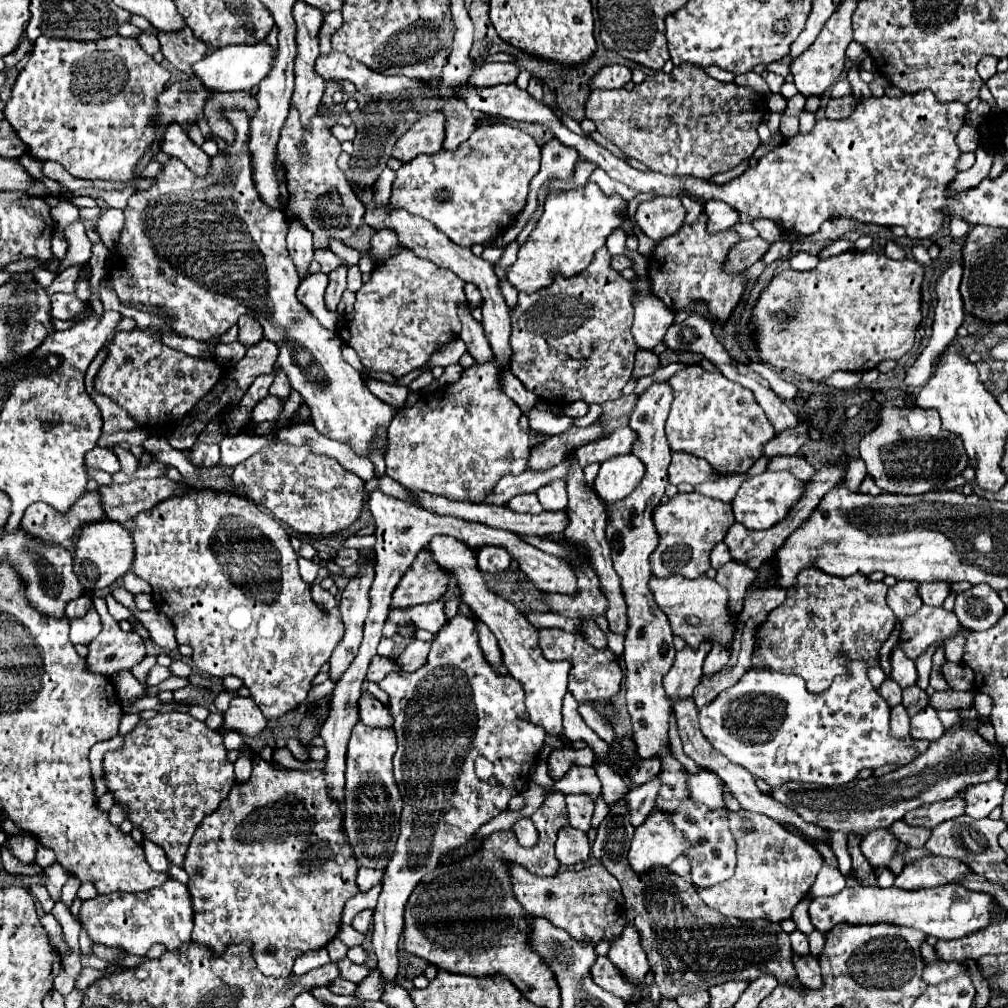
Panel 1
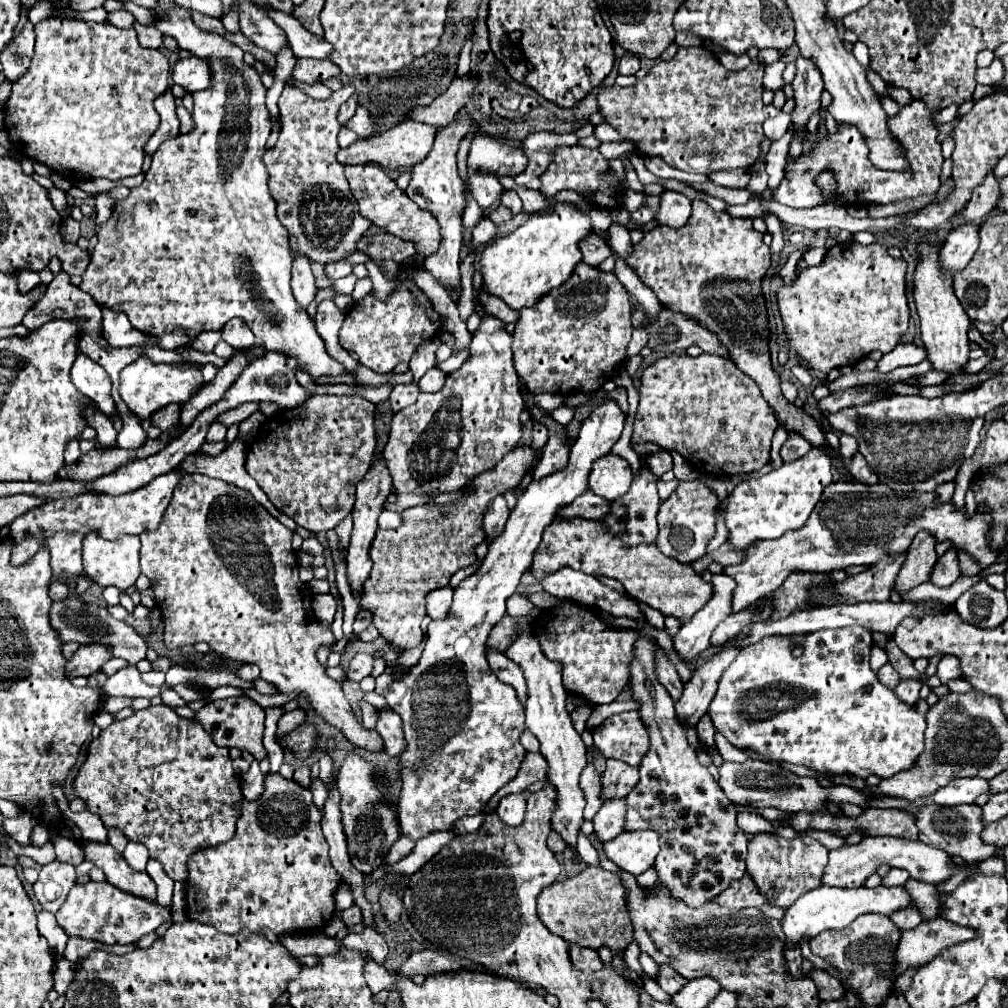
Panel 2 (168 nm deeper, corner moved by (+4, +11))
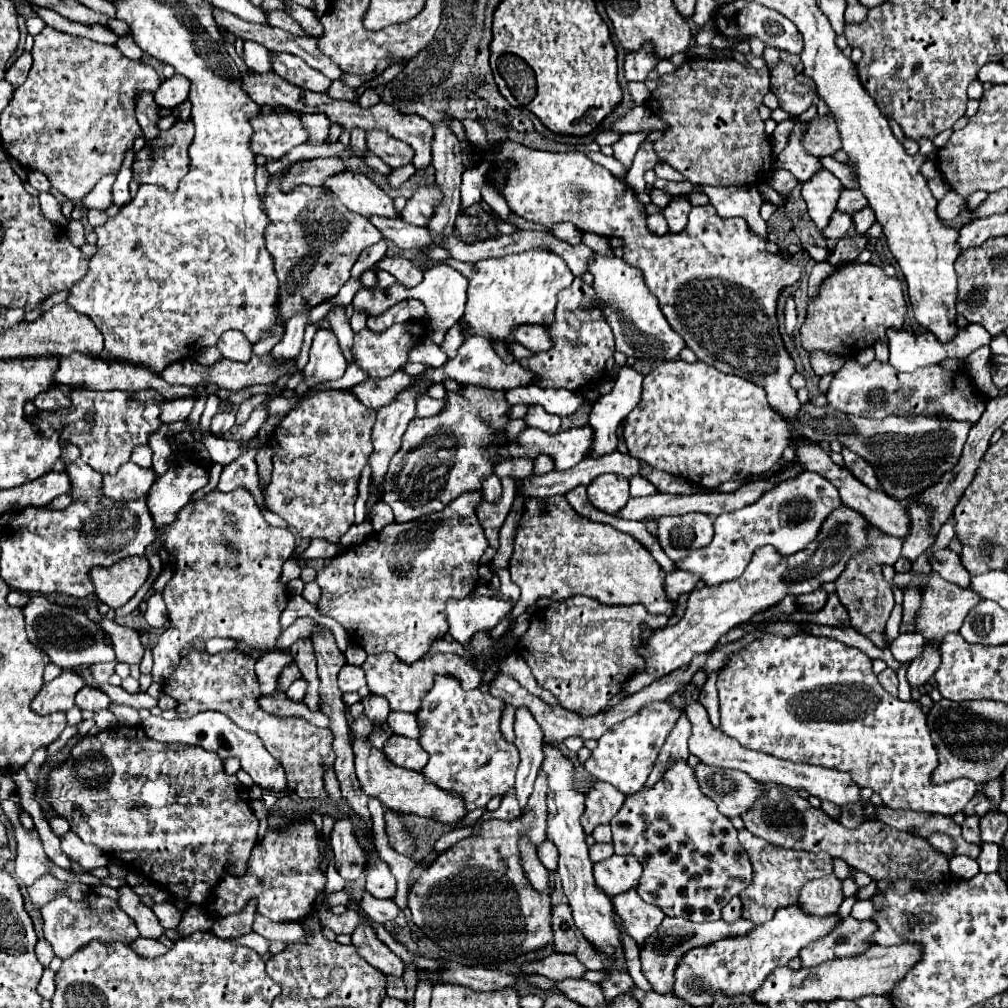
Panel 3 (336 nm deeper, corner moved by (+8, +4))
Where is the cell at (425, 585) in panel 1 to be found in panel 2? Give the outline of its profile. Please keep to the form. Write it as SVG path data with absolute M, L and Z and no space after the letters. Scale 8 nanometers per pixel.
M517 446L505 456L505 460L501 460L501 464L497 464L497 468L471 480L463 488L467 494L459 502L409 508L401 514L399 528L377 530L369 548L373 568L363 582L361 608L371 612L373 626L389 644L407 650L421 642L421 618L427 616L425 596L431 590L447 586L457 570L471 566L477 560L475 548L485 540L483 516L487 504L493 496L515 488L523 480L527 468L531 468L533 460L535 452L531 448Z

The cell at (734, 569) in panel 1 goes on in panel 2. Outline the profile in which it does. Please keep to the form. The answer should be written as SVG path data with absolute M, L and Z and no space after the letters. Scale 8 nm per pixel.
M725 574L713 576L713 598L693 616L691 622L683 624L677 636L673 638L675 650L683 660L697 660L699 654L709 646L709 638L717 624L731 614L731 596L733 596L733 578Z

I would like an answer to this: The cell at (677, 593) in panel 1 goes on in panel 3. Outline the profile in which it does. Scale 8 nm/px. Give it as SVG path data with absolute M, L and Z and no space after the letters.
M563 495L543 499L543 505L547 513L541 513L541 499L527 499L525 503L525 515L519 521L519 529L515 535L515 549L511 555L511 575L513 583L521 589L521 599L517 601L515 609L517 613L525 611L527 605L537 601L539 597L549 597L553 601L561 601L573 595L587 595L591 599L597 599L605 605L643 605L651 613L663 613L663 615L675 615L677 601L671 601L663 589L665 583L665 569L653 559L653 555L631 535L617 531L611 525L591 521L579 513L567 503Z

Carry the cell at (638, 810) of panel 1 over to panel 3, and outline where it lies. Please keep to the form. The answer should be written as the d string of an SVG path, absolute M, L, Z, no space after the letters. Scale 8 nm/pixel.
M595 843L591 849L589 849L589 857L591 861L601 861L601 859L607 859L609 855L613 855L613 843Z

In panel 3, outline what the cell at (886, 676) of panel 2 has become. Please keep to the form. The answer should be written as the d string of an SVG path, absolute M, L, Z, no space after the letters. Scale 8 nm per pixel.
M887 667L885 671L881 671L881 673L877 675L877 679L879 679L881 687L883 687L889 695L897 697L897 673L895 673L895 671L891 671L891 669Z

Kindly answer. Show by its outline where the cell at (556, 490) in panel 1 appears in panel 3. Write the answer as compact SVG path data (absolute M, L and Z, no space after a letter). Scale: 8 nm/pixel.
M527 427L523 433L519 433L517 439L527 441L525 447L529 449L541 449L541 453L547 453L553 459L557 471L565 471L587 455L587 451L591 449L593 431L589 427L579 427L549 435L541 429Z

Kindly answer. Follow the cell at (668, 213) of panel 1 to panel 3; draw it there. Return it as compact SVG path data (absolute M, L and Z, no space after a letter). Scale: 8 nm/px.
M673 199L665 209L663 215L669 225L669 233L679 233L687 225L687 215L691 211L691 203L685 199Z

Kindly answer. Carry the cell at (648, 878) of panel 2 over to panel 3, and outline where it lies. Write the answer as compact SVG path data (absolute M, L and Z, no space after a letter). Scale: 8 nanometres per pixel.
M637 889L625 891L625 895L617 895L613 899L615 911L619 913L627 934L635 939L635 943L643 949L645 939L661 925L665 913L657 905L645 903L639 895Z

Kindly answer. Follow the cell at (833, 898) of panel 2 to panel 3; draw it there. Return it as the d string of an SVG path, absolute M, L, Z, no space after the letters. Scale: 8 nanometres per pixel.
M795 903L791 907L781 907L769 923L757 925L747 935L721 939L711 947L695 947L687 951L677 963L673 993L683 997L691 1007L709 1005L711 991L719 991L719 989L727 995L753 993L773 973L775 967L787 965L787 961L797 957L803 947L807 947L817 939L823 939L841 921L843 919L839 913L825 915L825 917L807 913L801 907L801 903Z

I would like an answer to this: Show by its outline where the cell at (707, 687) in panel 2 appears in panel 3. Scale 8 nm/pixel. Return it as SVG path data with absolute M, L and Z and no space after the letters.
M683 711L681 717L677 719L673 731L669 733L669 739L661 747L657 763L655 763L653 771L651 771L645 787L651 787L653 783L657 783L661 779L661 775L665 773L665 769L671 765L671 761L675 761L675 759L687 759L689 757L689 749L687 749L689 731L691 731L691 723L689 723L689 719L685 719L685 711Z

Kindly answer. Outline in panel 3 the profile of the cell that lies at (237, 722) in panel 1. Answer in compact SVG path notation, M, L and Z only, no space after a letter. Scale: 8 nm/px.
M203 711L197 713L195 717L189 719L163 719L163 717L149 717L147 721L143 721L143 729L145 733L155 739L155 741L163 741L163 743L189 743L189 745L199 745L205 751L213 751L217 753L221 759L229 759L229 757L239 757L241 767L253 777L253 781L257 785L261 785L263 789L271 789L275 793L275 797L285 795L283 789L287 785L285 781L285 773L281 763L269 755L269 751L263 747L261 739L257 735L253 735L251 731L245 731L241 727L237 727L227 715L217 713L217 711Z

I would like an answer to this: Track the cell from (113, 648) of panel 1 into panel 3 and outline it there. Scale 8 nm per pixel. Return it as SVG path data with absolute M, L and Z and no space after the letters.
M63 671L57 679L43 685L39 695L33 699L33 711L47 715L53 711L69 711L75 705L75 693L85 687L85 681L79 673Z

